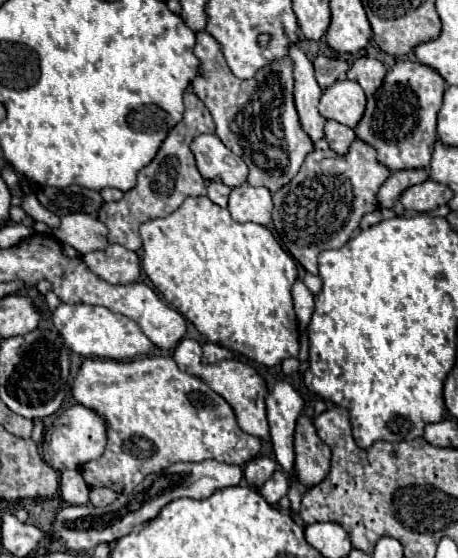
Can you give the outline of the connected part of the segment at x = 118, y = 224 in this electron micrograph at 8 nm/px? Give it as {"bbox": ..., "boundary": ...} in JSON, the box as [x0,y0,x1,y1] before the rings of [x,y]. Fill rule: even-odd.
{"bbox":[99,94,215,252],"boundary":[[[185,94],[185,114],[183,120],[169,132],[165,142],[161,144],[157,156],[139,172],[137,176],[137,186],[129,192],[119,202],[107,202],[99,210],[99,220],[109,228],[107,240],[109,244],[121,244],[133,252],[143,248],[143,240],[139,234],[139,226],[147,220],[153,218],[163,218],[175,212],[187,198],[195,196],[205,196],[207,186],[203,176],[199,174],[195,166],[195,156],[191,152],[191,142],[199,134],[215,134],[215,124],[213,118],[207,110],[207,106],[193,94]]]}

